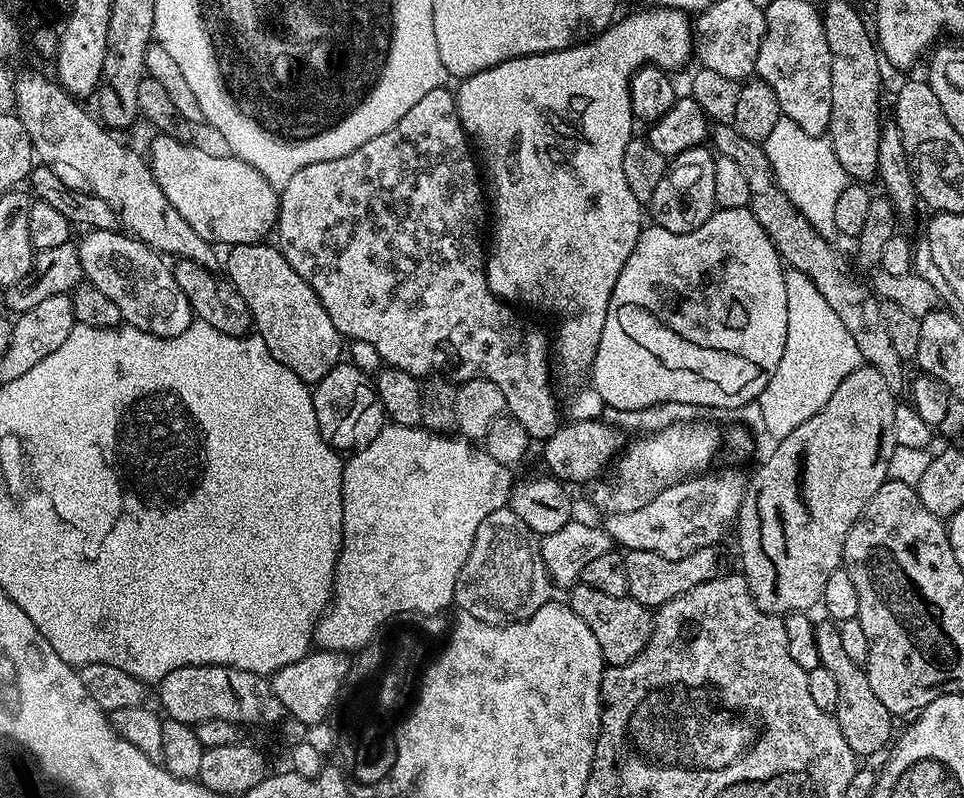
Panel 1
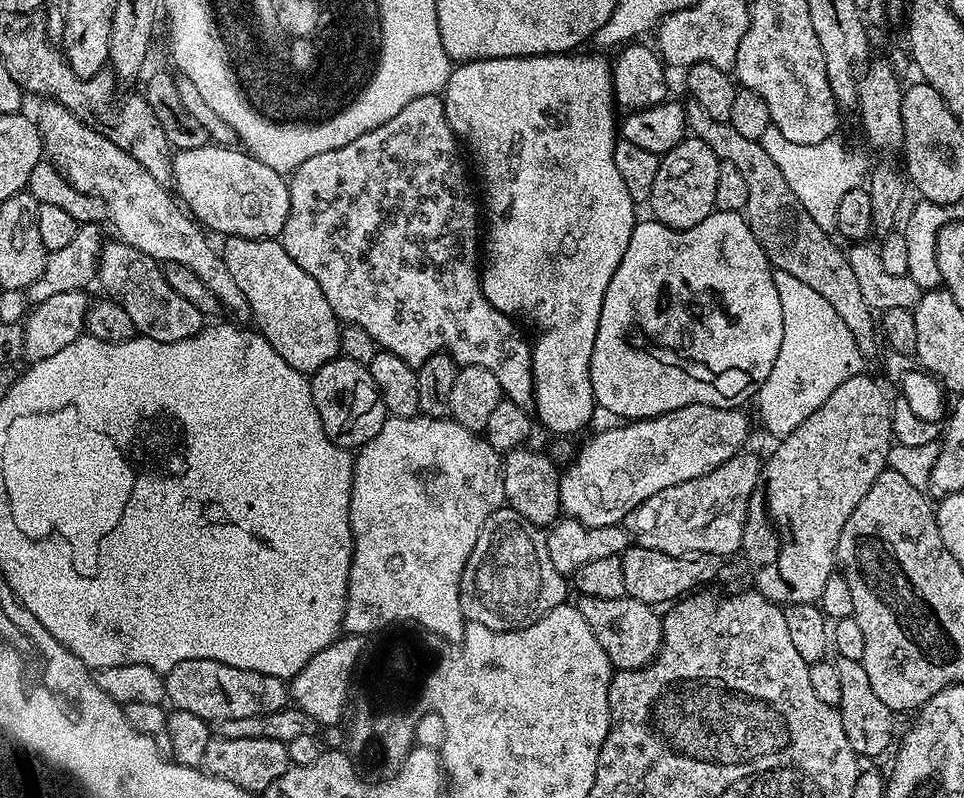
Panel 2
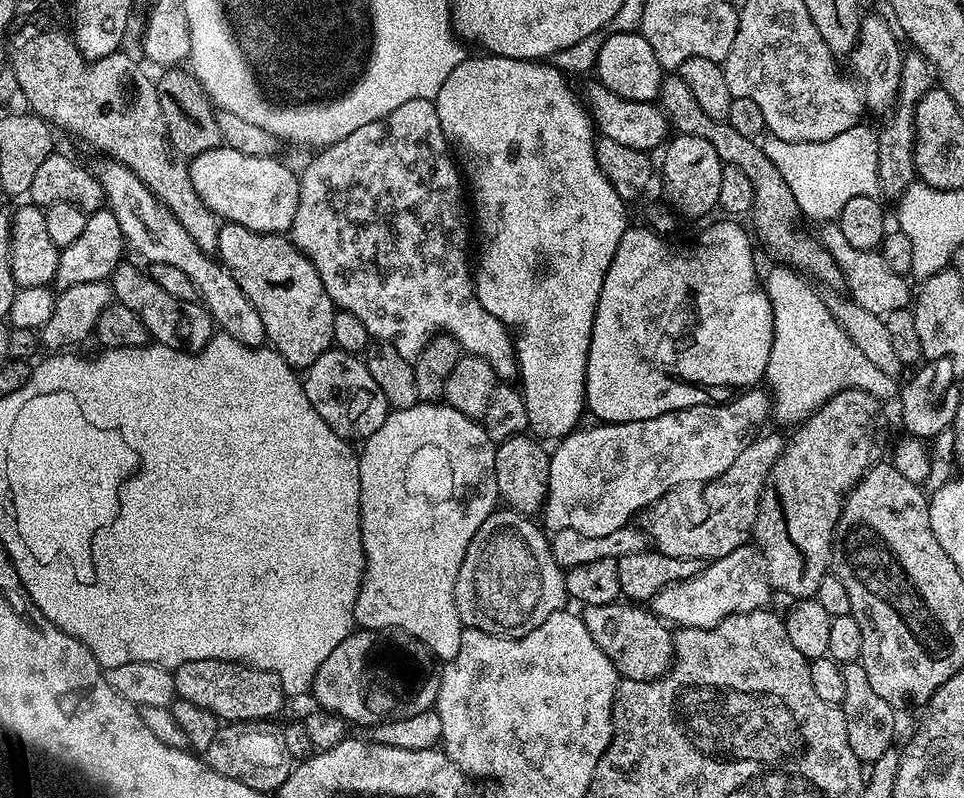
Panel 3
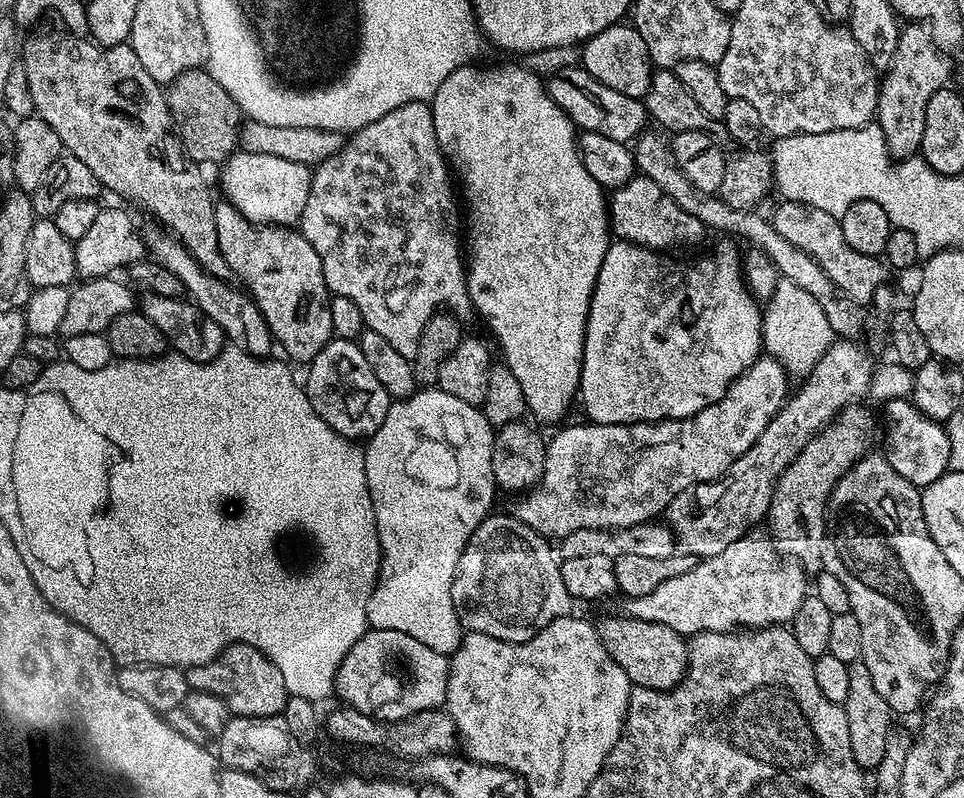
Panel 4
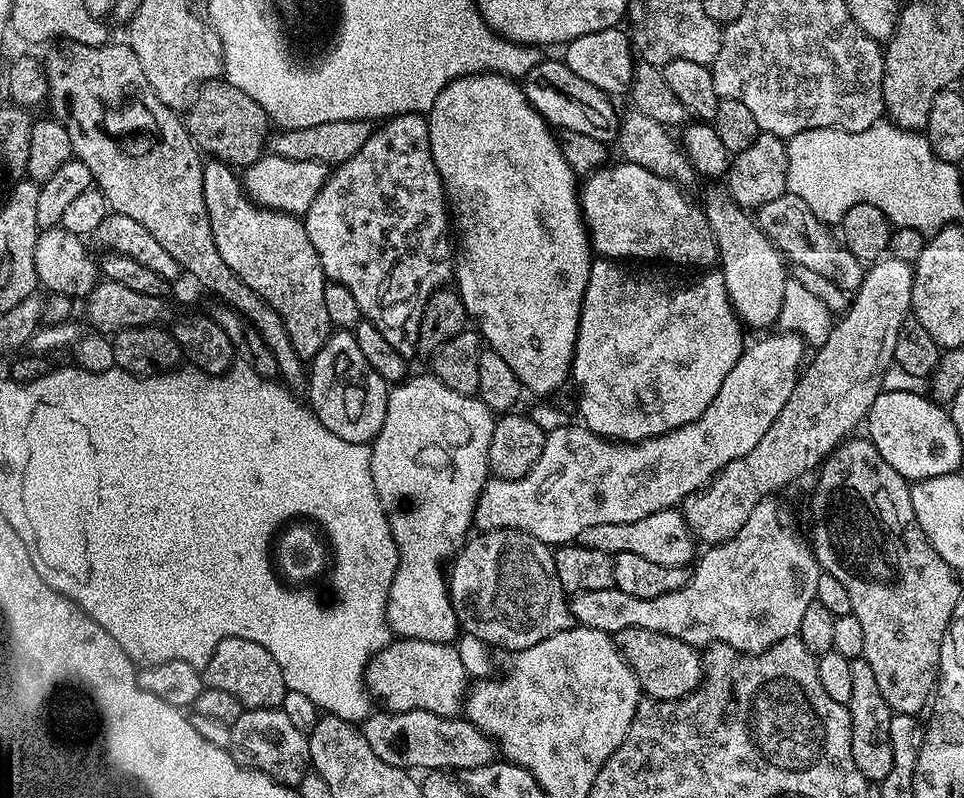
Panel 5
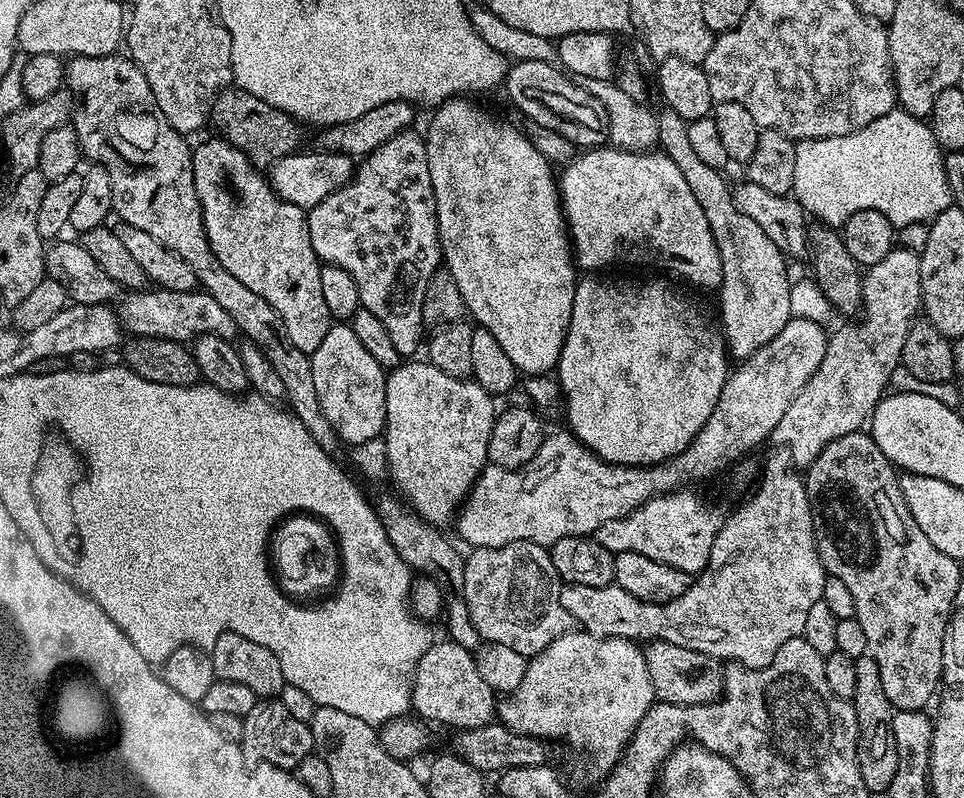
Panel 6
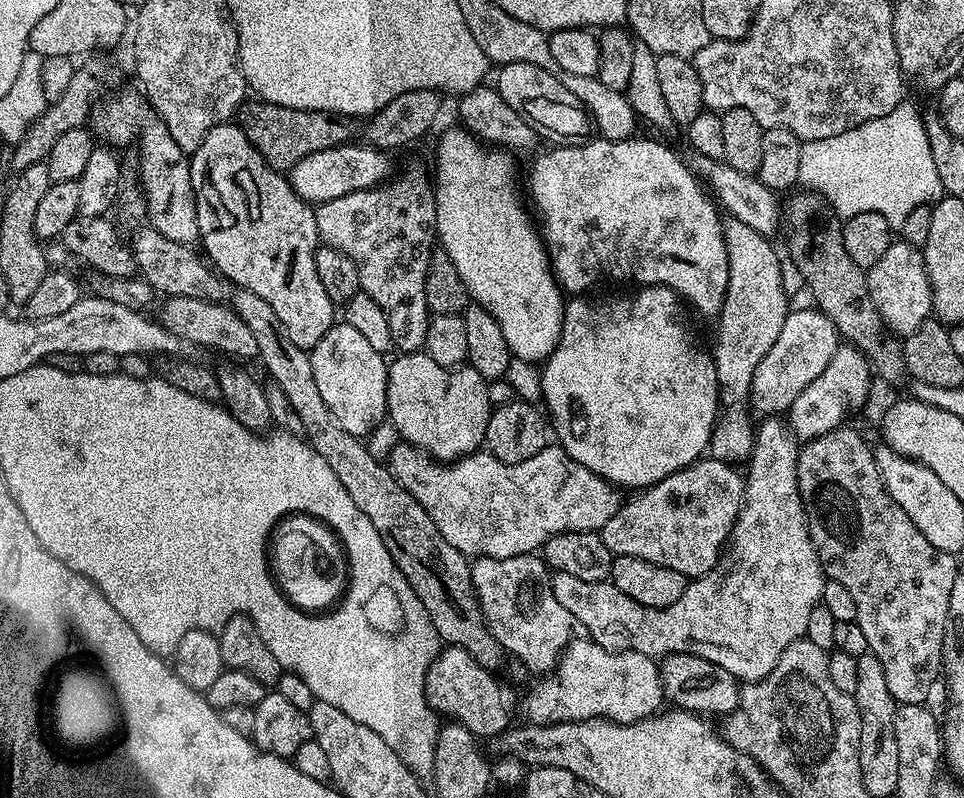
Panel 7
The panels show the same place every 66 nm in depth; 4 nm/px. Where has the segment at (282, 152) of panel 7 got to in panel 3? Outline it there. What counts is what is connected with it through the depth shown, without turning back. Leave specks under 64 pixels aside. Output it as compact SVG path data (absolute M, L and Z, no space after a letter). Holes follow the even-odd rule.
M168 66L163 69L164 72L159 77L155 77L154 83L156 93L158 94L158 106L162 106L162 118L166 122L166 130L168 131L168 141L172 143L172 151L184 158L191 158L202 154L206 150L214 150L221 147L219 122L217 120L218 112L214 107L208 95L204 93L204 88L192 75L191 71L185 70L180 66Z

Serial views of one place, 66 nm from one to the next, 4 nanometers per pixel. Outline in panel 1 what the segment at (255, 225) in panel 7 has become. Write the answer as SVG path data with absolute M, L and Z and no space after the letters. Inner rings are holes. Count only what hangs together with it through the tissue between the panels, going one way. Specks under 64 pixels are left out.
M268 242L255 244L237 244L228 256L227 279L242 294L246 306L252 315L255 331L266 342L266 350L274 354L274 358L286 370L294 370L298 378L309 386L315 386L319 380L326 378L335 364L342 360L342 337L330 322L330 314L326 314L326 306L314 294L314 290L286 262L279 247Z

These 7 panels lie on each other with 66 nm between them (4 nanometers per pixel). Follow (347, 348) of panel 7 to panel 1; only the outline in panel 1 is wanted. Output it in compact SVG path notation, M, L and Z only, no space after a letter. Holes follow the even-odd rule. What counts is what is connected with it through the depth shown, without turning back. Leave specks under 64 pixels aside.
M350 362L335 364L330 374L326 374L326 378L319 380L311 389L311 394L322 438L341 454L361 452L384 429L384 407L369 373L358 370Z

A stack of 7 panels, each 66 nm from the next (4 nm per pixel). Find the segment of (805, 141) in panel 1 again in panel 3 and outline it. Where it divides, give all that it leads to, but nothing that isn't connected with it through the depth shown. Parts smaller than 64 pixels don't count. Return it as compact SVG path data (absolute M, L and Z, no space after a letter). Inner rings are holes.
M867 123L855 124L850 130L830 138L826 142L786 142L777 136L765 135L762 147L766 157L774 162L778 171L786 180L794 198L798 196L876 196L880 192L880 179L878 178L878 142L877 129L867 128Z

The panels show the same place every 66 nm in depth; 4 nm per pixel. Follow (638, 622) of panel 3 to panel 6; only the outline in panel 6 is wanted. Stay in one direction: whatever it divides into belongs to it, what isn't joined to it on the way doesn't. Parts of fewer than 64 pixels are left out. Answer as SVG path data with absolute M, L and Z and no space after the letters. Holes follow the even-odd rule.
M649 640L642 648L646 660L646 670L650 672L650 682L654 686L654 694L661 704L708 704L720 699L724 691L724 668L721 661L701 652L690 650L686 646L674 646L674 642Z

